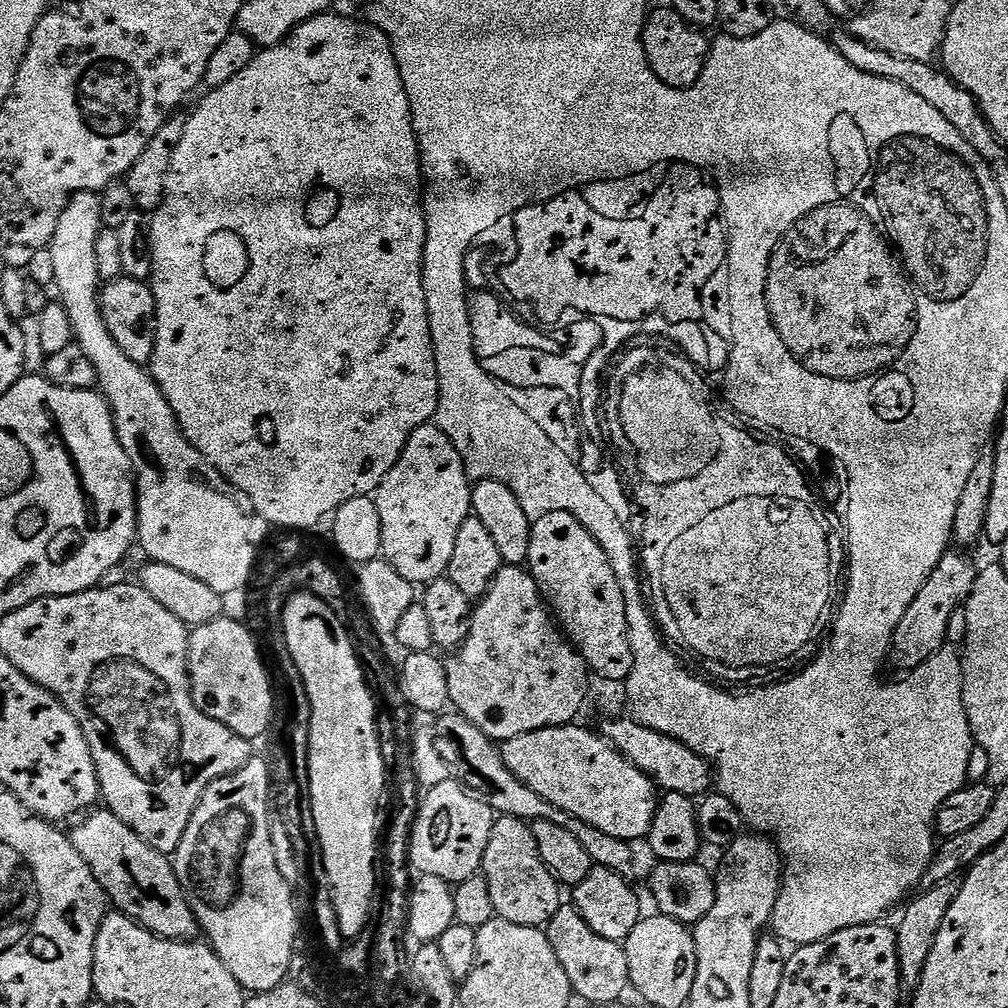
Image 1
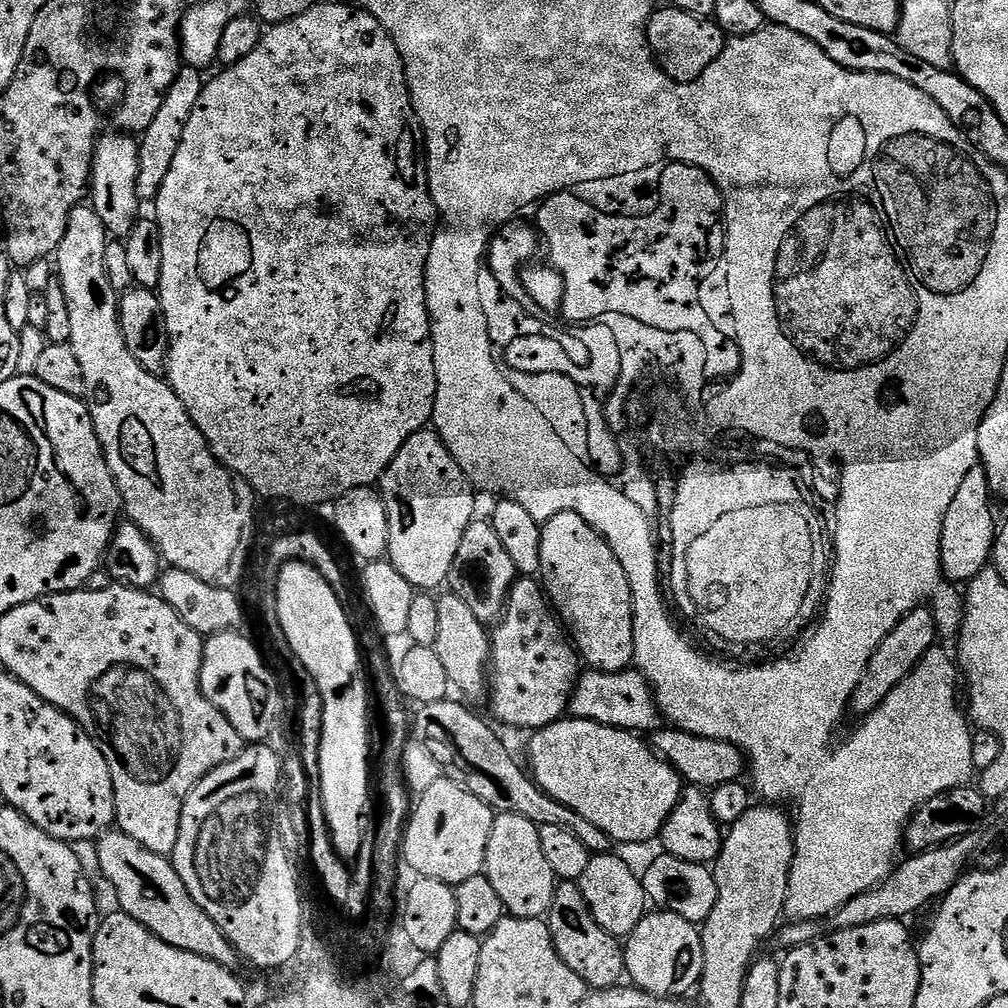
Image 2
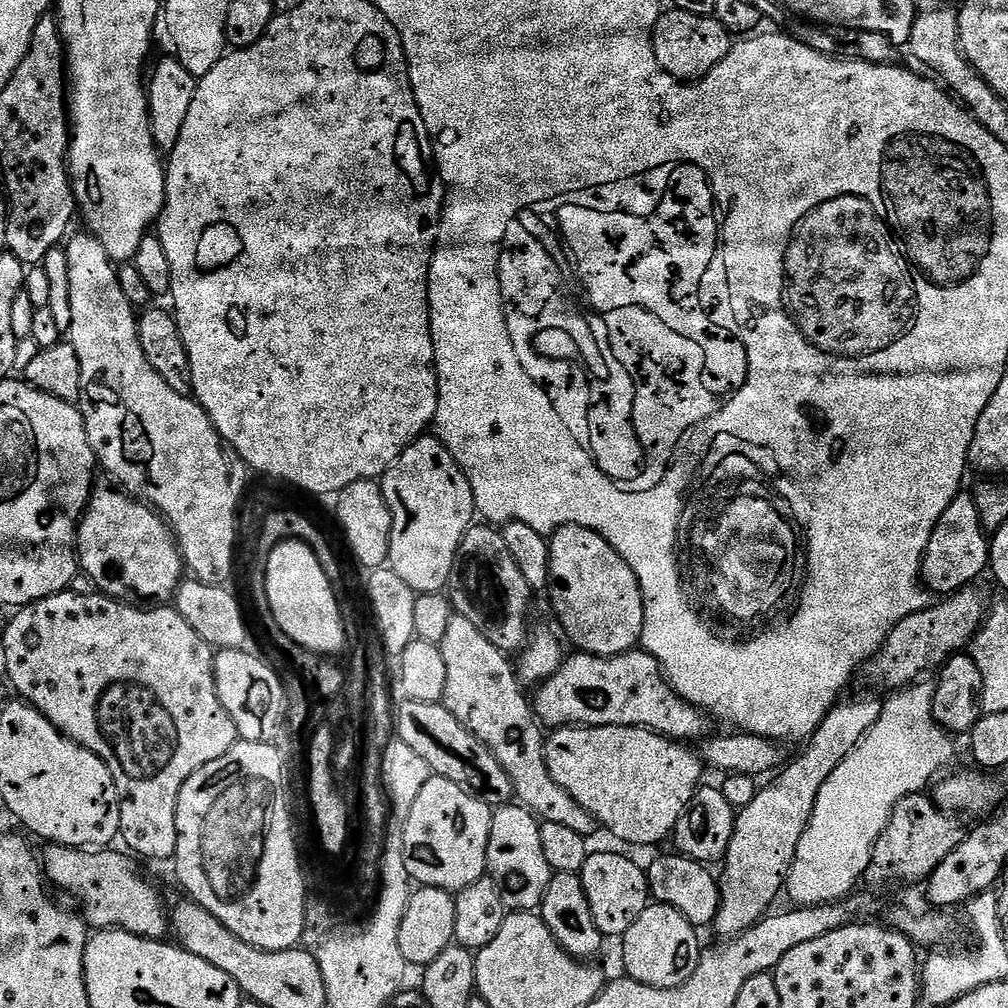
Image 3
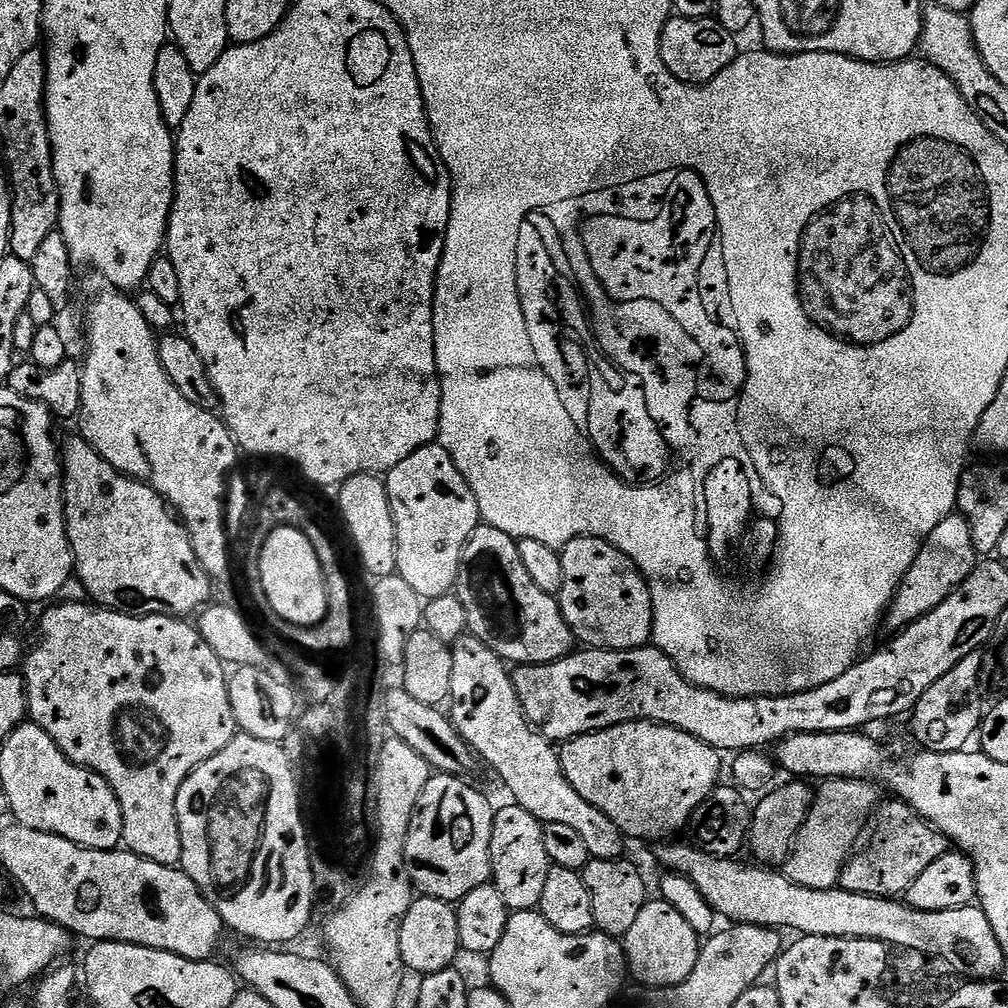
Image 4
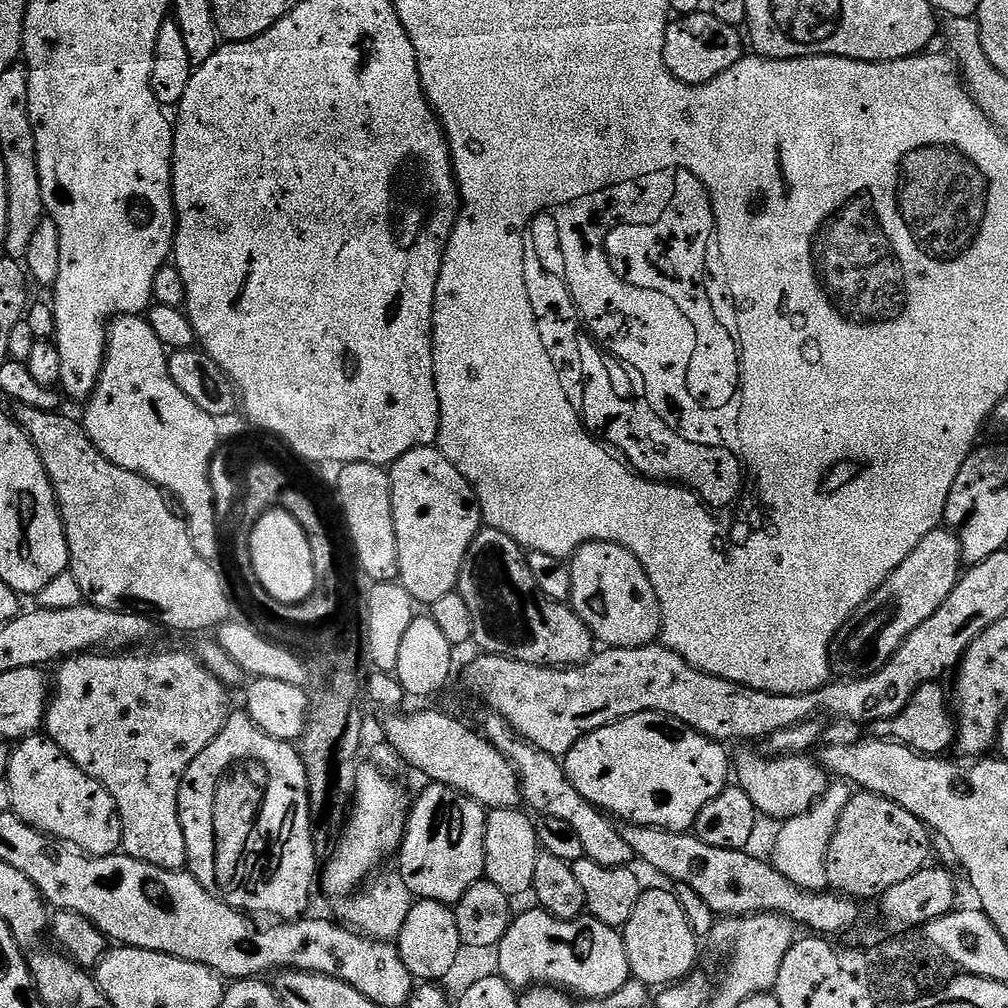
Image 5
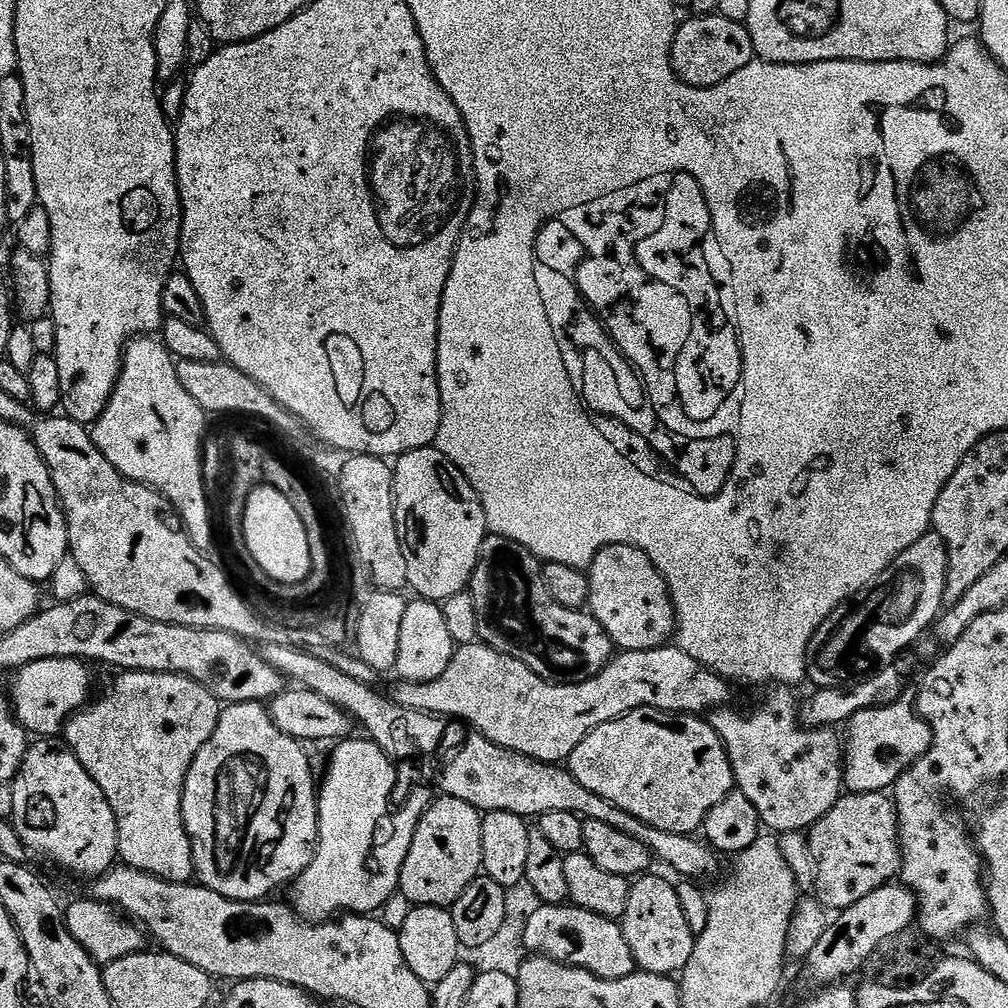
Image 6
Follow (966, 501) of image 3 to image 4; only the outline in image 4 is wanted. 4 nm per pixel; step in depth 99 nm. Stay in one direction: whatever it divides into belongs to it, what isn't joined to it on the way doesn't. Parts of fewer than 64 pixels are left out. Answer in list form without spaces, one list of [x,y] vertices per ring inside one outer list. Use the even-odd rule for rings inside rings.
[[[959,514],[942,518],[942,522],[938,522],[938,526],[930,530],[922,550],[918,550],[918,558],[914,558],[910,570],[904,575],[904,581],[900,583],[900,589],[888,605],[886,624],[889,624],[892,630],[899,630],[930,614],[934,606],[941,604],[955,588],[966,582],[966,578],[970,578],[977,563],[978,553],[974,538],[970,534],[968,519]]]

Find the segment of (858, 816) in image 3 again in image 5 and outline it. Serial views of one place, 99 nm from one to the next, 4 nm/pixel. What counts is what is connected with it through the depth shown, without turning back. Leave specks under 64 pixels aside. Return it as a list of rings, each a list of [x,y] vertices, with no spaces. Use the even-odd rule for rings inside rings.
[[[840,782],[837,785],[837,788],[836,785],[829,787],[823,801],[815,804],[806,814],[783,821],[779,825],[780,833],[772,844],[772,867],[778,870],[778,874],[782,874],[782,878],[794,882],[794,886],[804,888],[808,892],[822,892],[828,888],[826,854],[830,850],[830,842],[834,838],[840,816],[844,813],[850,795],[847,783]]]

